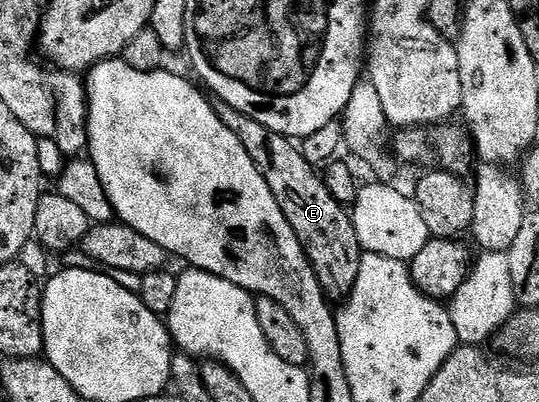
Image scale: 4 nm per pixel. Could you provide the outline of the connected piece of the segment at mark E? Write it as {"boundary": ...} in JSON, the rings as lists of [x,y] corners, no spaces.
{"boundary":[[[218,102],[216,109],[223,125],[227,125],[227,129],[239,137],[251,161],[255,161],[279,209],[283,209],[291,229],[295,229],[301,238],[326,295],[333,301],[344,300],[353,292],[363,254],[352,214],[347,210],[346,204],[340,203],[331,195],[318,168],[307,163],[300,146],[294,140],[267,129],[267,125],[259,125],[259,121],[231,109],[231,105],[226,103]]]}

